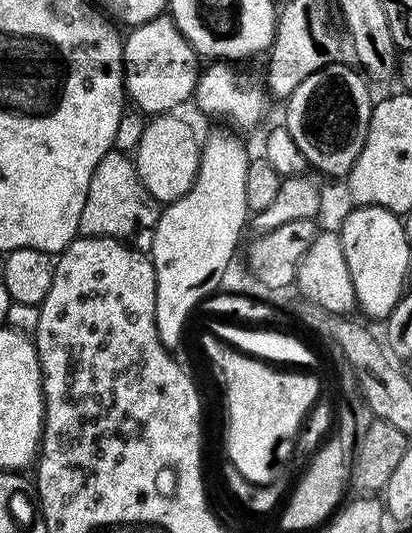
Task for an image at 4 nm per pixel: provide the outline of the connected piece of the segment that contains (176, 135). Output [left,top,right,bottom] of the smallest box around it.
[134,114,201,202]

